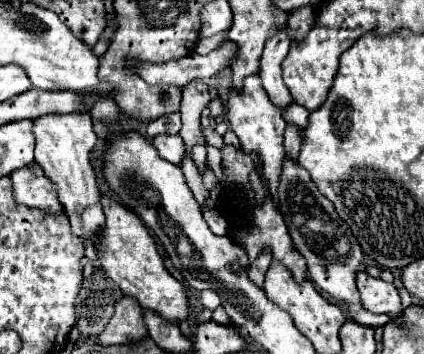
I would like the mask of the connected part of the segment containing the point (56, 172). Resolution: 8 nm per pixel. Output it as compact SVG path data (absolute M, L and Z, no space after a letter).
M70 112L70 114L46 114L34 122L34 138L36 138L36 162L42 164L48 178L58 188L60 200L64 200L64 208L68 208L70 228L76 236L92 238L98 228L104 224L104 212L100 208L100 190L96 182L94 168L90 164L90 150L96 146L98 136L94 132L94 124L88 112Z

